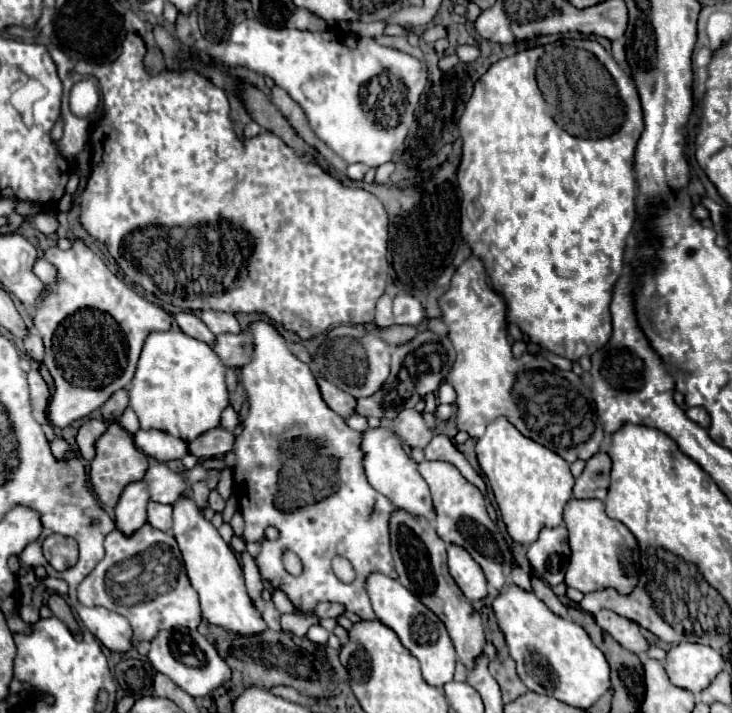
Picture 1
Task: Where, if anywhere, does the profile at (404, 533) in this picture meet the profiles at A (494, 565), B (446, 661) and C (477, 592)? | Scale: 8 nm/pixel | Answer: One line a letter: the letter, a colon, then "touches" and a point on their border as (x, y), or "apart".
A: touches (438, 535)
B: touches (434, 614)
C: touches (454, 579)

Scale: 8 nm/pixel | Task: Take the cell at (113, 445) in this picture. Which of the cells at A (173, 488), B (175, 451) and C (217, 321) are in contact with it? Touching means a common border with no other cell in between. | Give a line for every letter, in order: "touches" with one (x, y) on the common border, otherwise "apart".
A: touches (146, 471)
B: touches (140, 448)
C: apart

